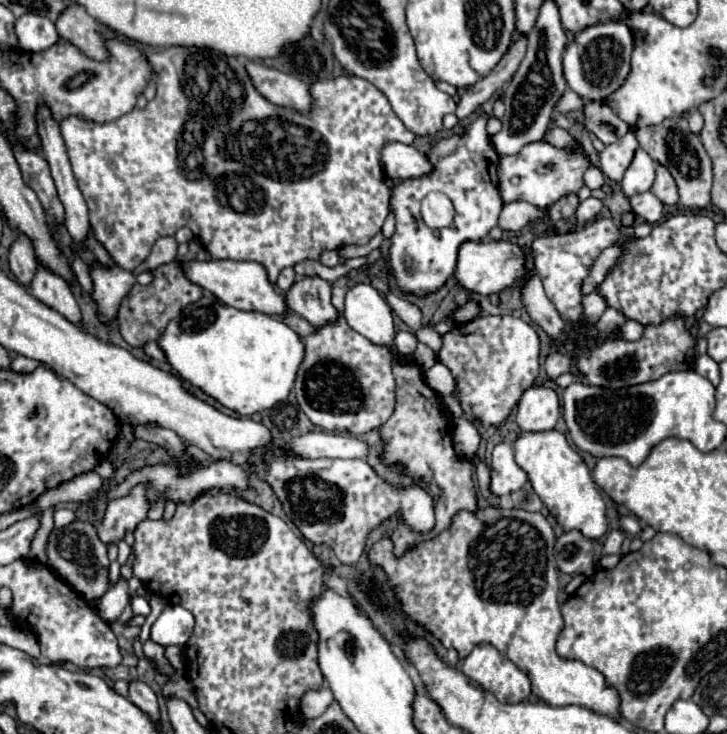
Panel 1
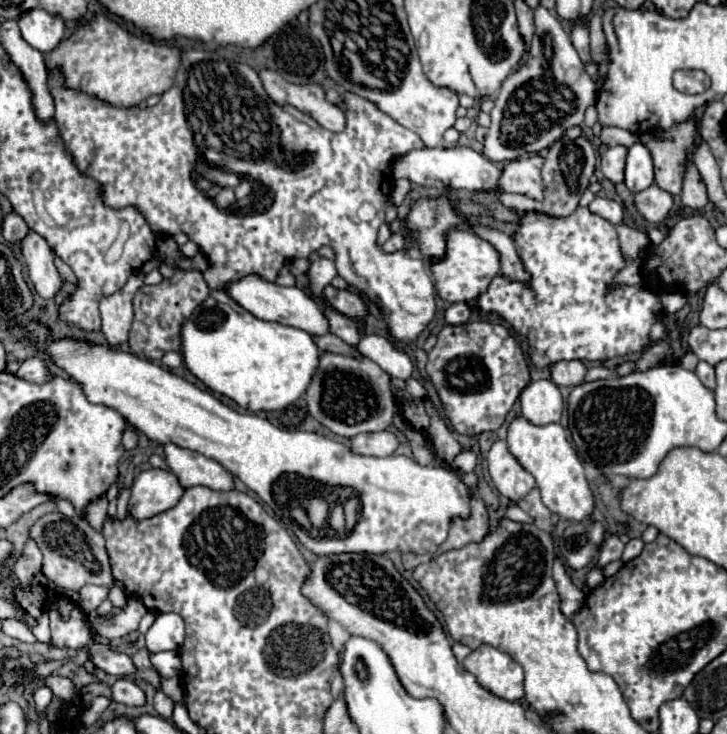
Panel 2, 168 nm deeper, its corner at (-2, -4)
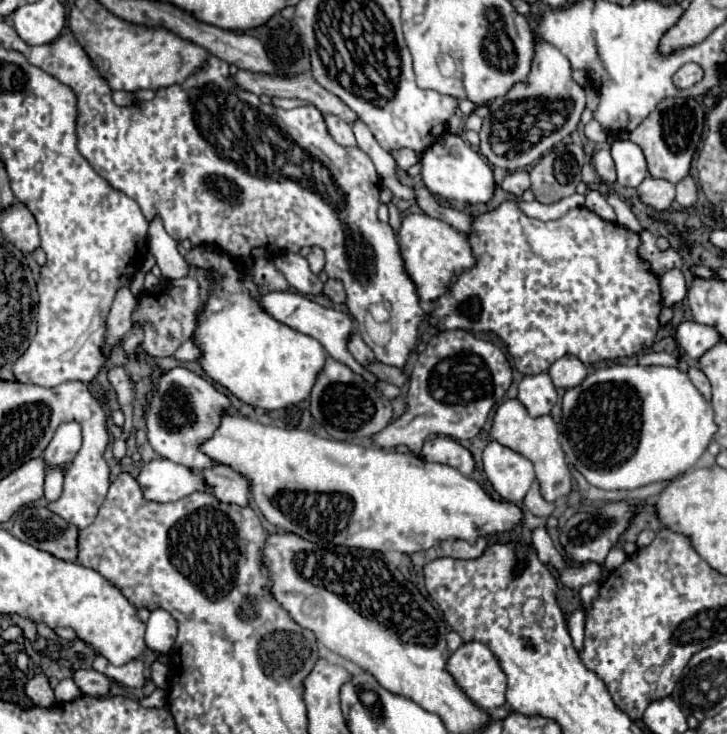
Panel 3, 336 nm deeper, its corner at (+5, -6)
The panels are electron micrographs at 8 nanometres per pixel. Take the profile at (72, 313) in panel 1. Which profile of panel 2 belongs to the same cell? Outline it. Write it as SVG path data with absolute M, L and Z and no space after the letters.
M28 230L26 238L20 242L20 248L28 264L28 274L34 282L36 294L52 298L58 292L62 278L54 266L54 252L50 250L48 242L38 232Z

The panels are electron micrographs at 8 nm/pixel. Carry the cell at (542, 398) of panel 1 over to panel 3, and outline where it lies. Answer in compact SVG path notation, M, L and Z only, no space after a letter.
M549 374L525 376L519 384L517 400L527 408L527 412L533 418L551 414L551 408L557 402L557 392L555 392L555 386L551 384Z

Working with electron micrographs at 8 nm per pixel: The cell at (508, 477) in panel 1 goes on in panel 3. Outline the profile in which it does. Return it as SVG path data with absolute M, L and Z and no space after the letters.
M491 440L483 450L483 470L495 492L507 502L521 504L535 480L533 464L521 454Z

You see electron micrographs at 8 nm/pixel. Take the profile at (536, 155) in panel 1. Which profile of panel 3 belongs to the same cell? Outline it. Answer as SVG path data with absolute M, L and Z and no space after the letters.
M515 170L515 172L509 172L503 182L499 184L501 190L513 194L515 198L521 198L525 190L529 190L531 182L529 182L529 172L527 170Z

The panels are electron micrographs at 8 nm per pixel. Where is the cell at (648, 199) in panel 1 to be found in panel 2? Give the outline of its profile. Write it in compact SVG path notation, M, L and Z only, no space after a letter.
M652 184L646 190L636 194L636 208L638 208L638 212L652 224L662 222L668 216L672 204L674 204L672 194L668 194L666 190L658 188L656 184Z

